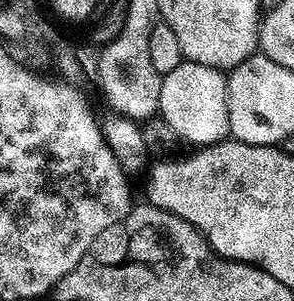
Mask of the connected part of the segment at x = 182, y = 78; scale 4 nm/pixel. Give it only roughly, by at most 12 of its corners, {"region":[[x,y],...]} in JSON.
{"region":[[184,60],[158,116],[192,146],[228,140],[227,77]]}

